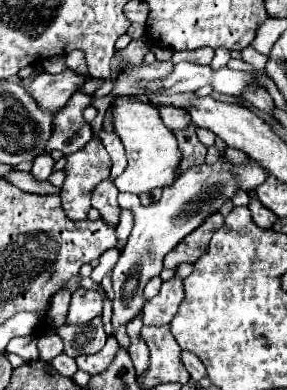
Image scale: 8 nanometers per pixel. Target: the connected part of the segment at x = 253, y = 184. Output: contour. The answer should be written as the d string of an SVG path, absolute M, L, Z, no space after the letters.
M223 159L213 165L199 165L195 169L187 169L187 173L183 173L173 187L165 187L163 197L149 207L141 205L139 197L133 193L119 193L119 207L129 209L133 213L135 225L113 269L113 329L127 325L131 319L135 319L135 315L145 303L143 287L151 277L161 273L165 255L175 249L179 241L183 241L191 231L195 231L209 215L217 213L225 201L233 199L235 191L255 191L267 177L269 173L257 161L247 159L243 165L235 165Z

